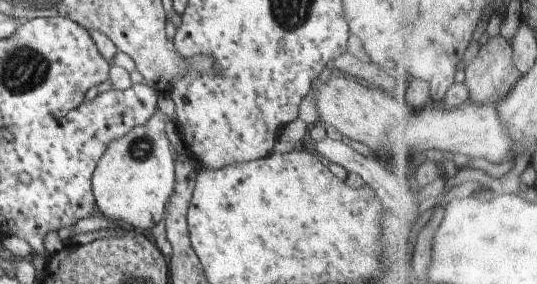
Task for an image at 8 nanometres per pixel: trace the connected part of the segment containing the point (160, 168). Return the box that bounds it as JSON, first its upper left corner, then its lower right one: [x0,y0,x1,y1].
[91,108,176,234]

